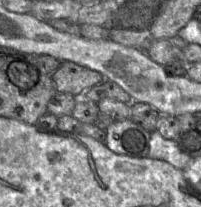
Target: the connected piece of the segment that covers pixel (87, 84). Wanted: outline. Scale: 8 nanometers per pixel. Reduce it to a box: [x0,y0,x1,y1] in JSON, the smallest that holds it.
[52,61,105,98]

